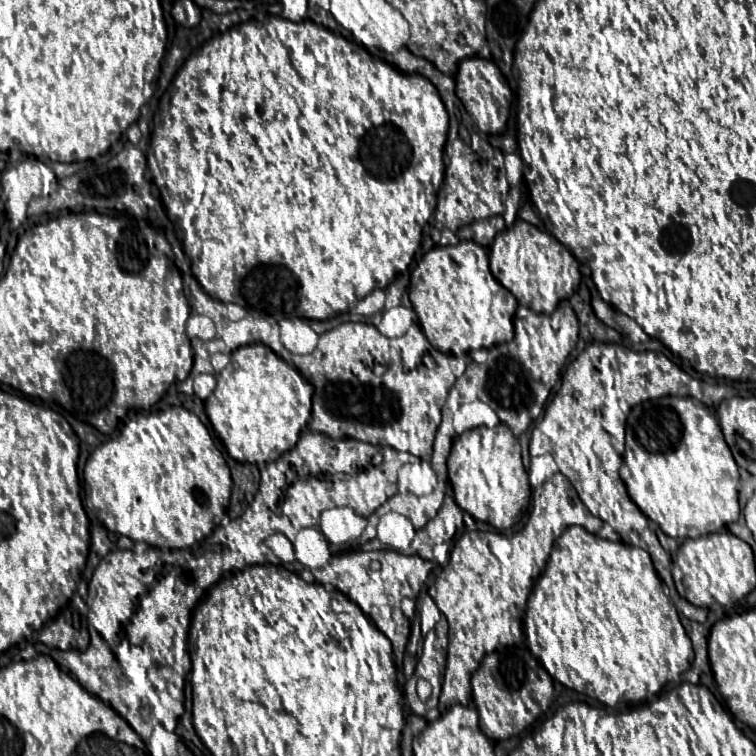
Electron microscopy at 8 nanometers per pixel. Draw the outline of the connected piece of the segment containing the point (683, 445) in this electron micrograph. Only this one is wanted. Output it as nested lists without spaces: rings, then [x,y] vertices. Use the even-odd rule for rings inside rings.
[[[661,397],[631,409],[627,419],[627,449],[623,453],[623,467],[627,473],[621,473],[621,477],[633,503],[673,539],[709,535],[739,519],[739,467],[723,439],[717,415],[691,397]]]

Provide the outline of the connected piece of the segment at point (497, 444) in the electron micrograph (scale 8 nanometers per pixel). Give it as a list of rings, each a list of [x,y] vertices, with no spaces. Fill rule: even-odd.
[[[501,423],[495,429],[477,427],[459,435],[451,447],[447,467],[449,467],[449,481],[453,485],[457,505],[469,515],[473,515],[475,519],[491,523],[497,529],[509,529],[515,523],[515,519],[527,513],[529,501],[531,501],[531,485],[529,485],[528,474],[522,462],[521,445],[513,437],[507,425]]]

